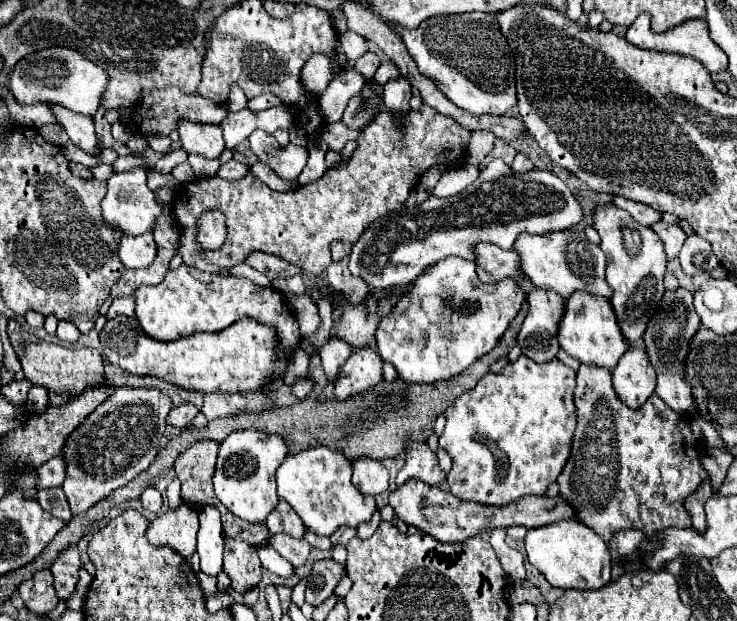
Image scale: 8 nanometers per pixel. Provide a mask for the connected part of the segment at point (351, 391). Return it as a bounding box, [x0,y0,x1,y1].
[333,349,383,399]

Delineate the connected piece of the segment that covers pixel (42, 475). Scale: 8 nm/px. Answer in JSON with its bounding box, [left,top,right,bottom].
[39,455,67,489]

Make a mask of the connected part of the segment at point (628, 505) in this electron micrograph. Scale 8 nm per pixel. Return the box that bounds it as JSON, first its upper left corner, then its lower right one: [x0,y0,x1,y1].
[557,365,709,543]

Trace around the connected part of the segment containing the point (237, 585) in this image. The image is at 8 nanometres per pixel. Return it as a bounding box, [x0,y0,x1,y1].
[223,537,261,593]

